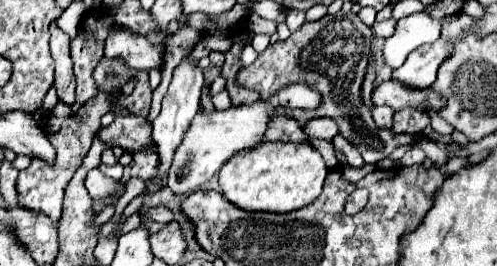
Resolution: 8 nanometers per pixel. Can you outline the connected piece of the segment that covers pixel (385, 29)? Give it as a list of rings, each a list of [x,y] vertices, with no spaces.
[[[389,19],[389,21],[383,21],[383,23],[375,23],[373,25],[373,31],[375,31],[377,37],[381,37],[381,39],[385,37],[387,39],[389,35],[393,35],[393,27],[395,25],[397,25],[397,21],[395,19]]]

